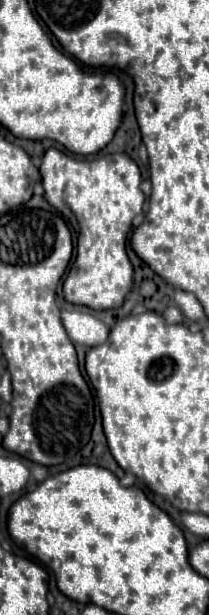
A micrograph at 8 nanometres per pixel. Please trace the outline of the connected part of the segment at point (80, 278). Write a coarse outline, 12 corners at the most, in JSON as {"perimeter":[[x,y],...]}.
{"perimeter":[[49,149],[45,199],[79,223],[63,283],[73,305],[117,309],[133,283],[125,243],[143,211],[127,153]]}

